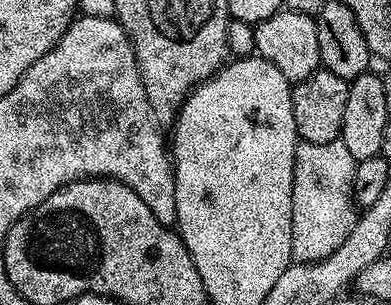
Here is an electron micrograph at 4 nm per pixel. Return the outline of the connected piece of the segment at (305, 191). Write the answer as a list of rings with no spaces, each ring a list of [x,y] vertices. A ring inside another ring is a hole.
[[[341,139],[333,143],[300,141],[295,146],[291,255],[296,262],[324,261],[351,234],[357,220],[353,187],[355,163]]]

